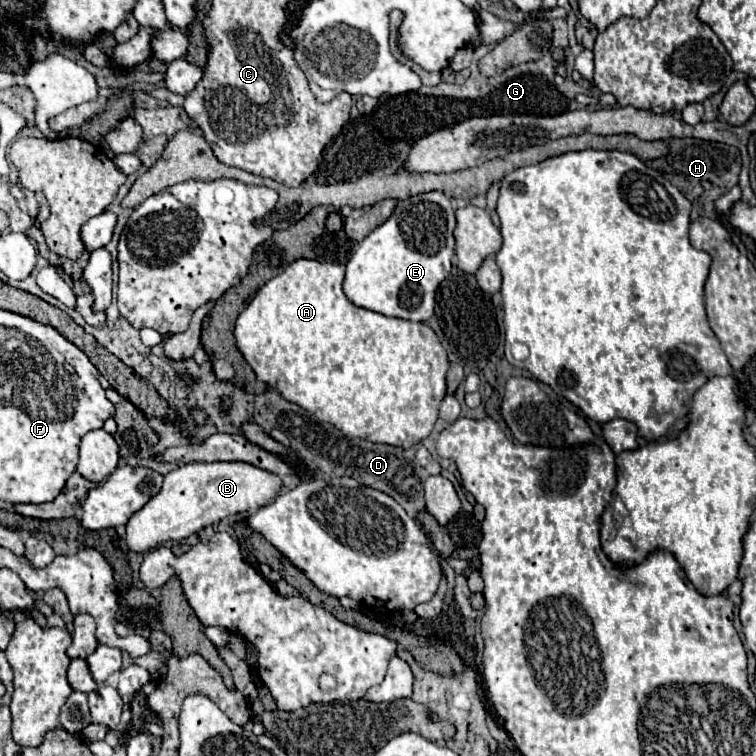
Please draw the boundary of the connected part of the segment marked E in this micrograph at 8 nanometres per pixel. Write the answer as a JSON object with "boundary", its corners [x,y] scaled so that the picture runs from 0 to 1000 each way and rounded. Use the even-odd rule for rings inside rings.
{"boundary":[[[582,253],[556,255],[537,266],[526,266],[521,284],[508,298],[497,300],[481,319],[476,319],[471,335],[463,340],[455,369],[458,393],[474,406],[513,419],[529,419],[540,425],[566,425],[574,417],[577,382],[593,366],[598,353],[595,345],[601,337],[601,311],[598,311],[601,300],[603,300],[601,274],[595,263]]]}

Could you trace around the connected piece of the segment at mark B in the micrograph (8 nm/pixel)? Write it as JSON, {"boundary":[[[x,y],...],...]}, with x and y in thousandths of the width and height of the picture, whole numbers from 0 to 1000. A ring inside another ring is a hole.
{"boundary":[[[283,610],[249,612],[217,631],[217,642],[185,676],[180,676],[169,694],[164,718],[175,729],[196,729],[220,716],[238,716],[294,687],[310,687],[317,679],[336,679],[339,673],[362,663],[376,639],[368,628],[320,610]]]}

